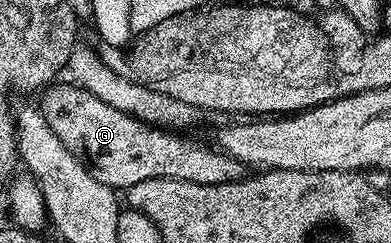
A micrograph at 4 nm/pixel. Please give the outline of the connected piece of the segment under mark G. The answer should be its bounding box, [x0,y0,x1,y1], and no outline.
[38,81,245,189]

